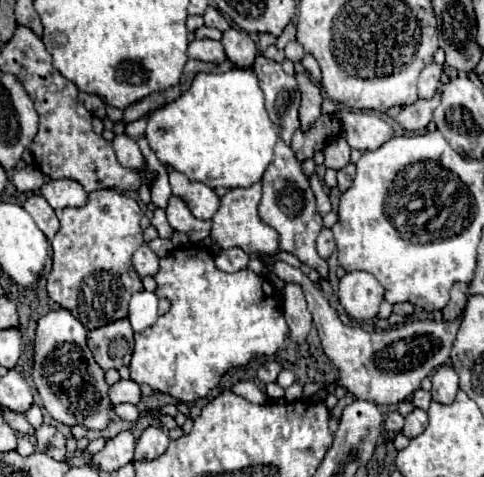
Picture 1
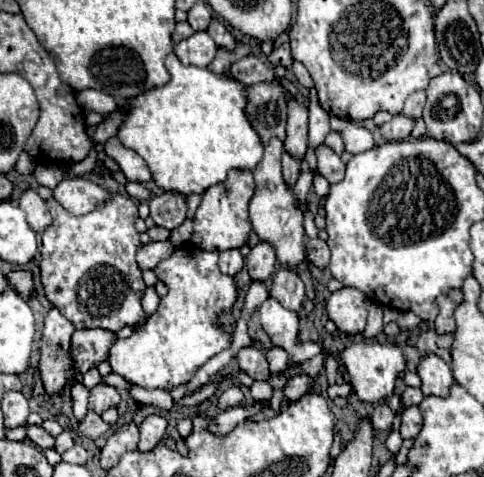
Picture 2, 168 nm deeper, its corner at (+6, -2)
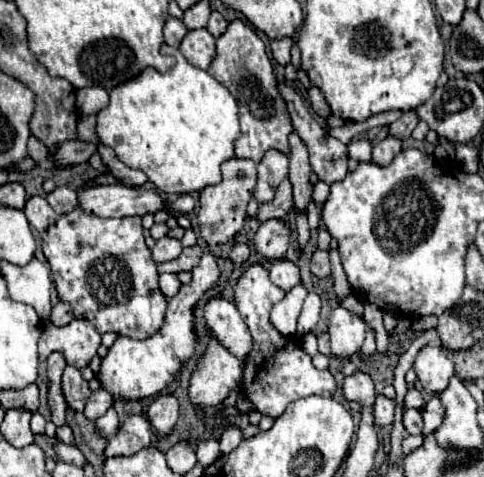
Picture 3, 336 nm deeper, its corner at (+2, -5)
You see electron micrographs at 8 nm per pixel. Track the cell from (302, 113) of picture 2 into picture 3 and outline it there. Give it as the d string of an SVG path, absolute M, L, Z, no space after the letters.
M296 133L290 137L290 183L294 189L294 209L298 213L306 213L308 203L312 199L312 183L310 183L310 163L308 163L308 149L300 141Z

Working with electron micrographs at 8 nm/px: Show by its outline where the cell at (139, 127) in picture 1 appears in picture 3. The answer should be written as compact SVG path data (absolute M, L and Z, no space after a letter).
M100 143L100 157L106 165L106 169L110 171L112 177L116 177L120 183L124 185L130 185L130 187L138 187L138 185L144 185L148 181L148 177L142 173L142 171L134 171L130 167L126 167L114 153L110 147L102 145Z

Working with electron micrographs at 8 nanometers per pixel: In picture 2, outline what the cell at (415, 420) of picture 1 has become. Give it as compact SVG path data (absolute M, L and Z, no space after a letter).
M410 406L402 412L402 424L400 424L400 436L402 438L416 438L422 426L422 414L418 406Z

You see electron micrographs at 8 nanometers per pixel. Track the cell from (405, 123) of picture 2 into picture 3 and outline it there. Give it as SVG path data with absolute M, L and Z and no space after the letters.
M386 137L382 139L374 149L372 149L372 163L386 167L392 163L392 159L400 153L402 149L402 141L394 139L394 137Z

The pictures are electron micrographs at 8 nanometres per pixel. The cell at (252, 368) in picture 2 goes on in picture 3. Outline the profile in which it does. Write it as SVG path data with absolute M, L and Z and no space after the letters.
M212 297L204 305L204 317L210 331L218 337L218 341L230 353L240 357L240 361L244 361L244 357L252 349L252 337L236 305L224 297Z

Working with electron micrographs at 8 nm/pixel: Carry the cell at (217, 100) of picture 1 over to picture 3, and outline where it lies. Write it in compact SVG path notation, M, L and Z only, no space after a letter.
M162 43L160 47L162 55L172 55L176 59L176 65L160 73L152 67L146 67L138 77L116 85L110 91L110 103L96 115L96 135L100 143L114 149L116 157L132 167L140 169L148 175L148 179L164 193L194 193L204 189L206 185L220 183L220 165L222 161L234 157L232 145L236 137L240 135L238 125L238 105L234 97L220 85L212 75L208 75L204 69L194 67L186 61L186 57L180 53L180 49L170 47Z

